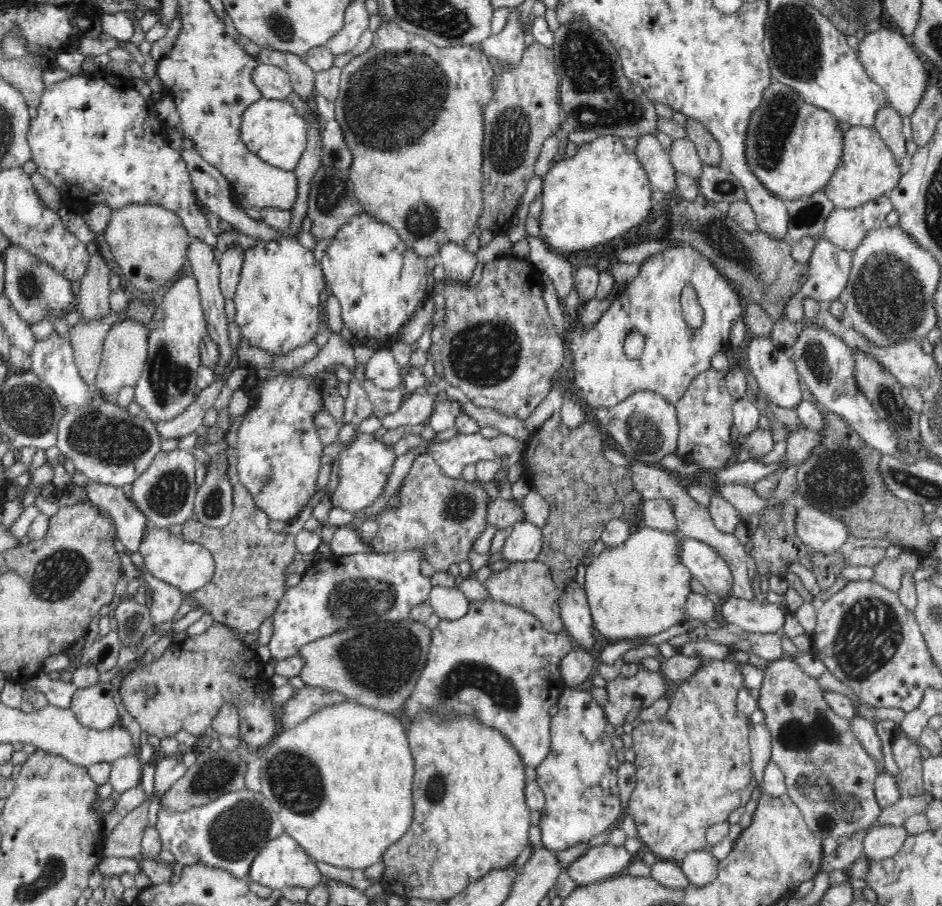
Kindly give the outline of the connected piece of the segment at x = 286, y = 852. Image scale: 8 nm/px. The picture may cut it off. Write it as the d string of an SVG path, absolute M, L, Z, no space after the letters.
M283 833L278 838L268 841L266 846L256 855L250 865L248 879L272 890L282 890L284 887L302 887L311 889L320 884L323 875L316 867L316 862L310 855L288 834Z

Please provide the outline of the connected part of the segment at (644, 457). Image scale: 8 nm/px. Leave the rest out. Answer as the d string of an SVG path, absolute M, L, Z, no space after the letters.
M638 390L612 407L597 408L592 413L600 420L599 428L608 430L616 440L616 448L631 461L657 465L664 456L676 452L679 432L677 412L675 406L657 392Z

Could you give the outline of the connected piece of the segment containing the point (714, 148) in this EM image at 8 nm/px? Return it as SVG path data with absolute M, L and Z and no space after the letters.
M687 118L687 126L684 129L688 134L687 138L697 148L698 156L703 164L723 166L719 143L702 123L693 118Z

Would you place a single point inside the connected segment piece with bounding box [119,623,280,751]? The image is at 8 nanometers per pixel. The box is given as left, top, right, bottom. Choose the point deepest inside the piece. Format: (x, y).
(195, 677)

